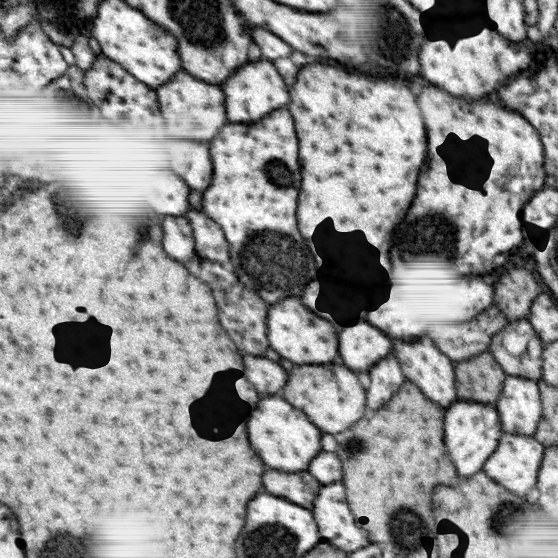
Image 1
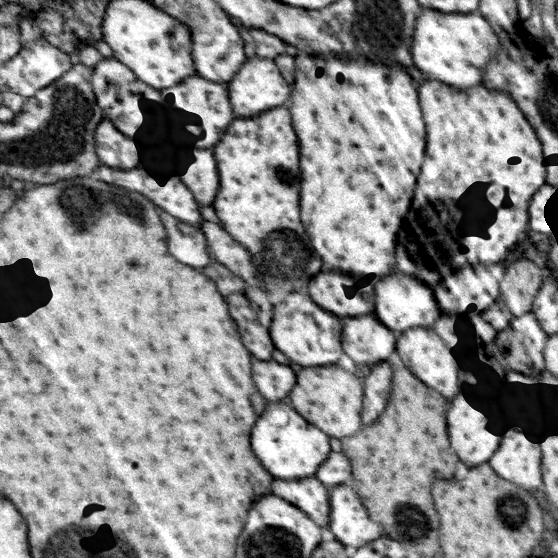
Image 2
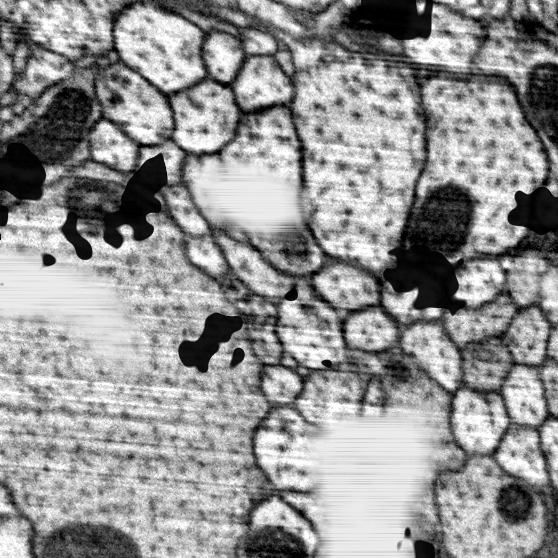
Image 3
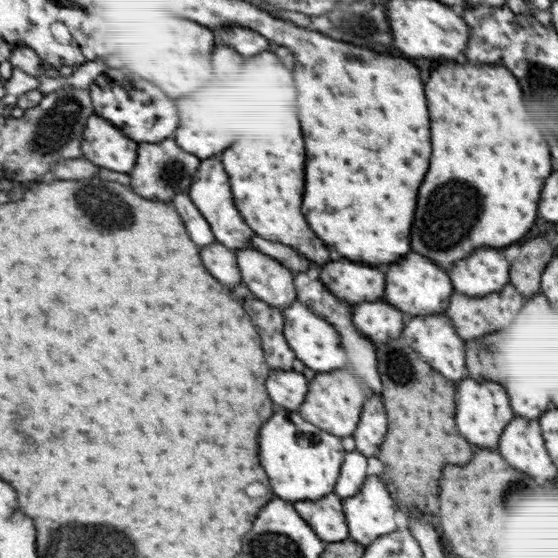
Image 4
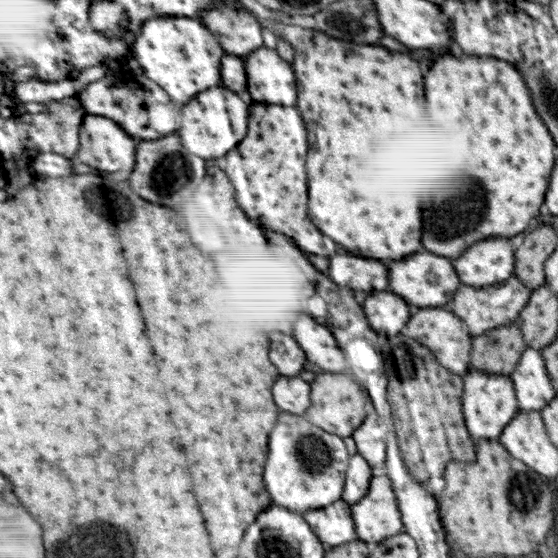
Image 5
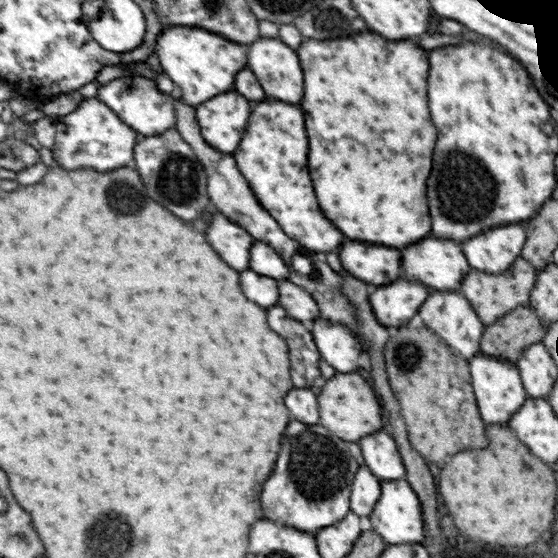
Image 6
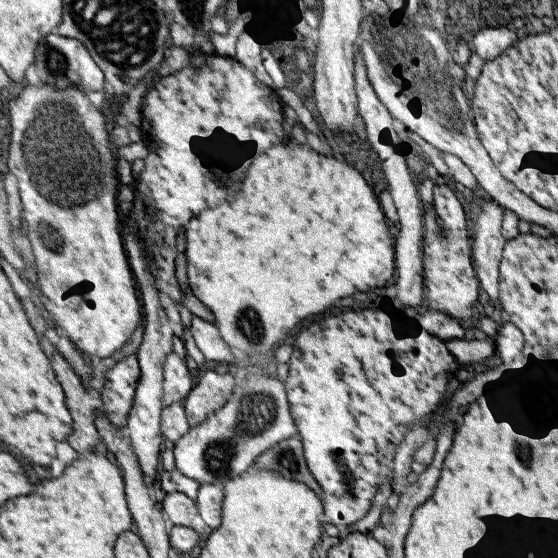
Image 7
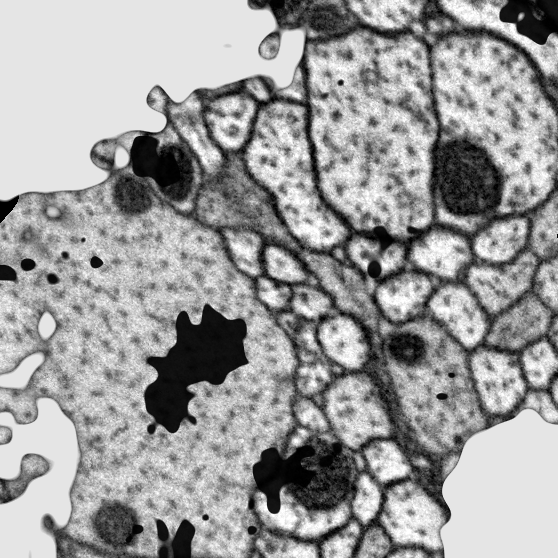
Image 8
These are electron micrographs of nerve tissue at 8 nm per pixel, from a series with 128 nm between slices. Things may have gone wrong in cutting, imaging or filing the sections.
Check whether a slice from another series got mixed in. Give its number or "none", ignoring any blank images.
7

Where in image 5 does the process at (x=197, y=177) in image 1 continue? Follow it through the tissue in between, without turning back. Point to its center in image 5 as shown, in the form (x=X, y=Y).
(x=215, y=197)

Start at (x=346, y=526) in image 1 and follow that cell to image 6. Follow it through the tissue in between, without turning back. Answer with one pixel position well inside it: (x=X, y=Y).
(x=398, y=516)

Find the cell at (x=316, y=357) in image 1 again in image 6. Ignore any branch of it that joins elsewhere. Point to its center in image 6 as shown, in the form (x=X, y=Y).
(x=338, y=345)

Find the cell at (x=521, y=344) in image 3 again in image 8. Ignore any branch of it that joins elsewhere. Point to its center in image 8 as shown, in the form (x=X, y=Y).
(x=554, y=284)

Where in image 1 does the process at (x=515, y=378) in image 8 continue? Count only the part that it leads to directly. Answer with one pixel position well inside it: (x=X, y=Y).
(x=474, y=430)

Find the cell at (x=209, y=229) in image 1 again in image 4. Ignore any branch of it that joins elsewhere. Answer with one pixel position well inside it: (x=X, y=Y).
(x=272, y=283)

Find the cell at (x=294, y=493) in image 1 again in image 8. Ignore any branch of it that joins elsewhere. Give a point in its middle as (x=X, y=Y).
(x=339, y=547)

